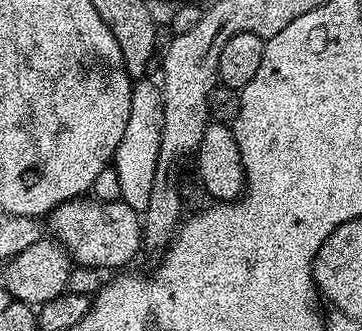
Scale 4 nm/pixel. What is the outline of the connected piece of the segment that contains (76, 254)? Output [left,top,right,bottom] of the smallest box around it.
[47,198,143,270]

